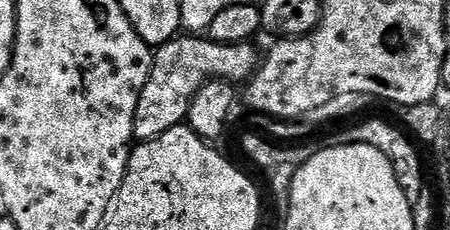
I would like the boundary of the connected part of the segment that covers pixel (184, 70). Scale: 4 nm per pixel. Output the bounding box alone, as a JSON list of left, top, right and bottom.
[134,35,260,141]

